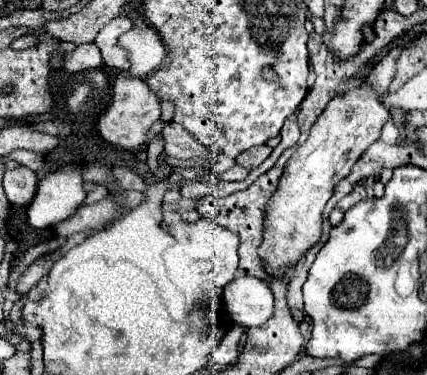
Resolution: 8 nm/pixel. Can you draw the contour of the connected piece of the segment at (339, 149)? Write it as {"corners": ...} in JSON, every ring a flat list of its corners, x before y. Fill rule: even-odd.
{"corners":[[367,82,351,88,347,94,333,98,317,124,311,128,309,138,287,160,277,192,267,204,265,240,259,254,265,260,267,272,283,274,295,260,321,238,321,214,327,200,333,196,335,184,351,172,355,160,381,136,383,126,391,120,391,110,381,104,381,94]]}

